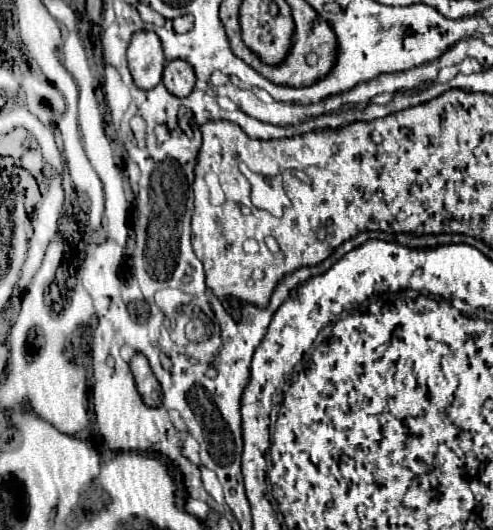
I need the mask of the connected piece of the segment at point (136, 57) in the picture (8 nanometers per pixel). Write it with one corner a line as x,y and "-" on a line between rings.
154,31
134,33
128,45
128,67
136,85
142,89
156,87
162,79
164,63
160,37

